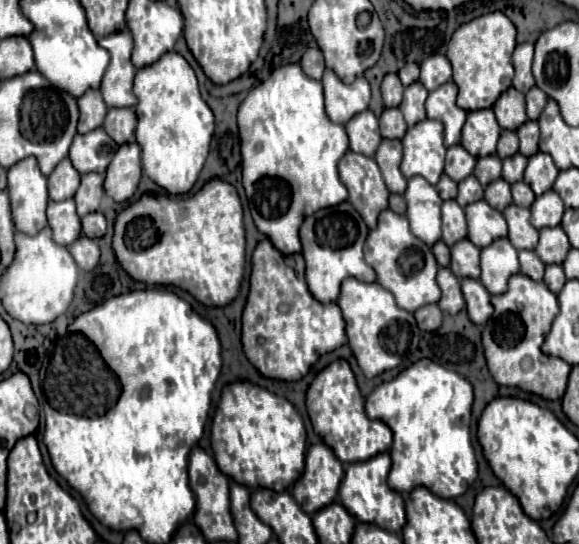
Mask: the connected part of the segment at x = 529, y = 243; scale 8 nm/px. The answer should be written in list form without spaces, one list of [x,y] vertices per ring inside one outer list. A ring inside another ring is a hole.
[[[510,203],[502,211],[506,223],[508,223],[508,239],[510,243],[522,251],[522,249],[534,249],[538,243],[538,229],[530,225],[530,209],[518,207]]]

